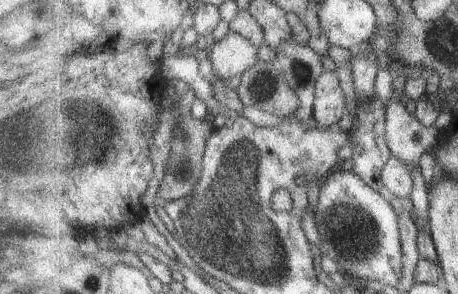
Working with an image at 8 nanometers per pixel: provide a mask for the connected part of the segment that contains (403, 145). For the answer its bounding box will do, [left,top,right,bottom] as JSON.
[386,74,441,168]

